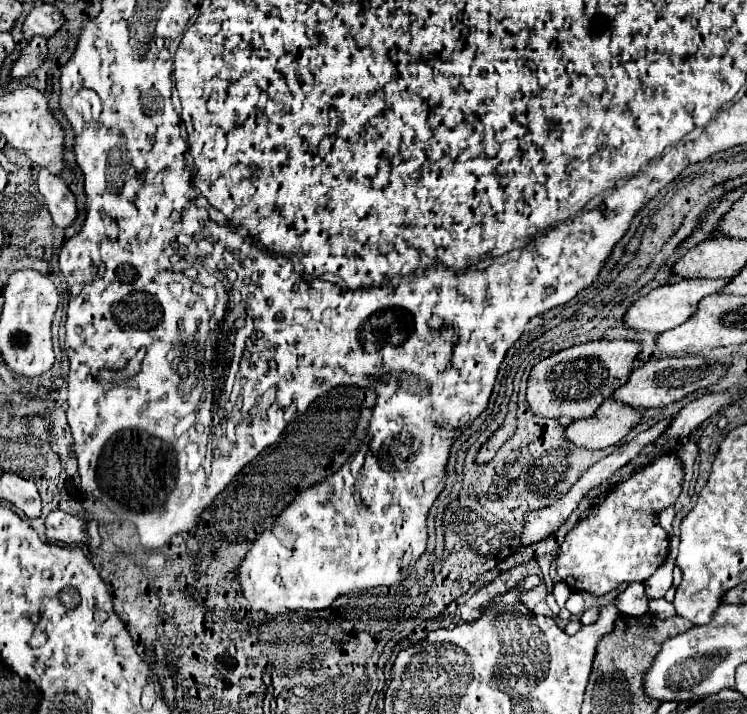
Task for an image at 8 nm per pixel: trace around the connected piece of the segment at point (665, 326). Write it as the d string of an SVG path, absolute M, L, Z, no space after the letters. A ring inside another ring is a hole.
M676 279L664 287L654 289L652 293L648 293L646 297L638 299L626 313L624 317L624 325L630 329L644 329L644 331L652 331L652 333L664 333L672 327L682 325L686 319L690 319L696 309L700 299L704 299L706 295L712 293L720 293L724 289L724 285L728 285L730 279Z

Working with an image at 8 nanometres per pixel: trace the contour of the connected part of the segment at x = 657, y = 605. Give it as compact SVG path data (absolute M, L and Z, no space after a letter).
M664 598L650 600L648 602L648 610L659 619L667 619L676 615L673 604L666 601Z

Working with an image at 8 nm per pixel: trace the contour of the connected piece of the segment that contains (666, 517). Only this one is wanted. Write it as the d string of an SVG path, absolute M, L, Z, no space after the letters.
M674 506L667 507L662 513L660 513L659 516L659 522L662 528L667 532L667 533L672 533L673 532L673 520L675 517L675 508Z

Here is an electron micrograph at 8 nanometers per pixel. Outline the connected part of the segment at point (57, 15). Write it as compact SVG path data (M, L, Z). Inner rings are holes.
M38 5L34 7L26 21L24 21L24 37L26 41L32 41L32 37L42 35L42 37L52 37L56 31L66 23L66 17L56 5Z

